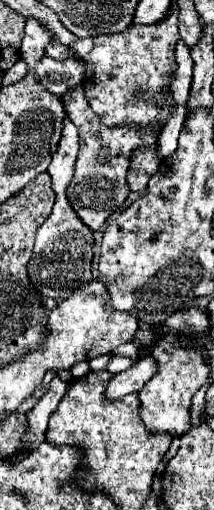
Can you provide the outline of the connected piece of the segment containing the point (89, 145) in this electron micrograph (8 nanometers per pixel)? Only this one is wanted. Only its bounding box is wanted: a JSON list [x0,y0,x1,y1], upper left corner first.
[63,85,157,231]

